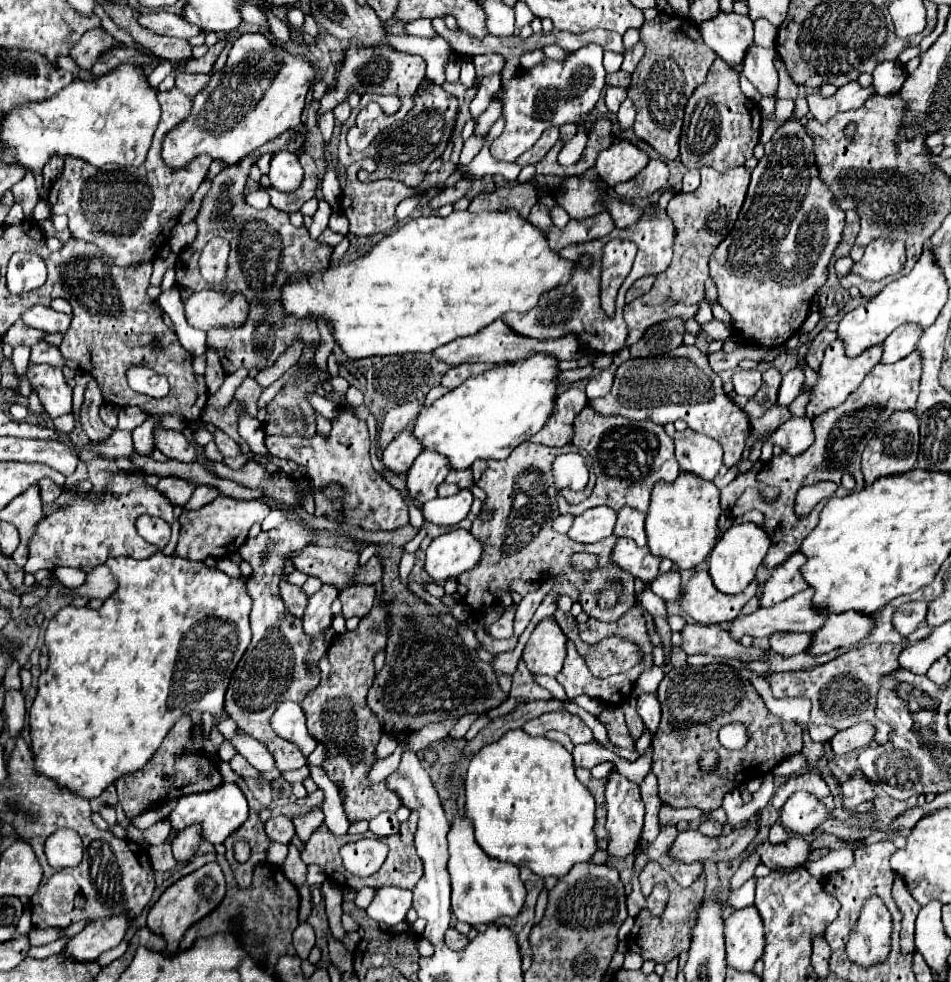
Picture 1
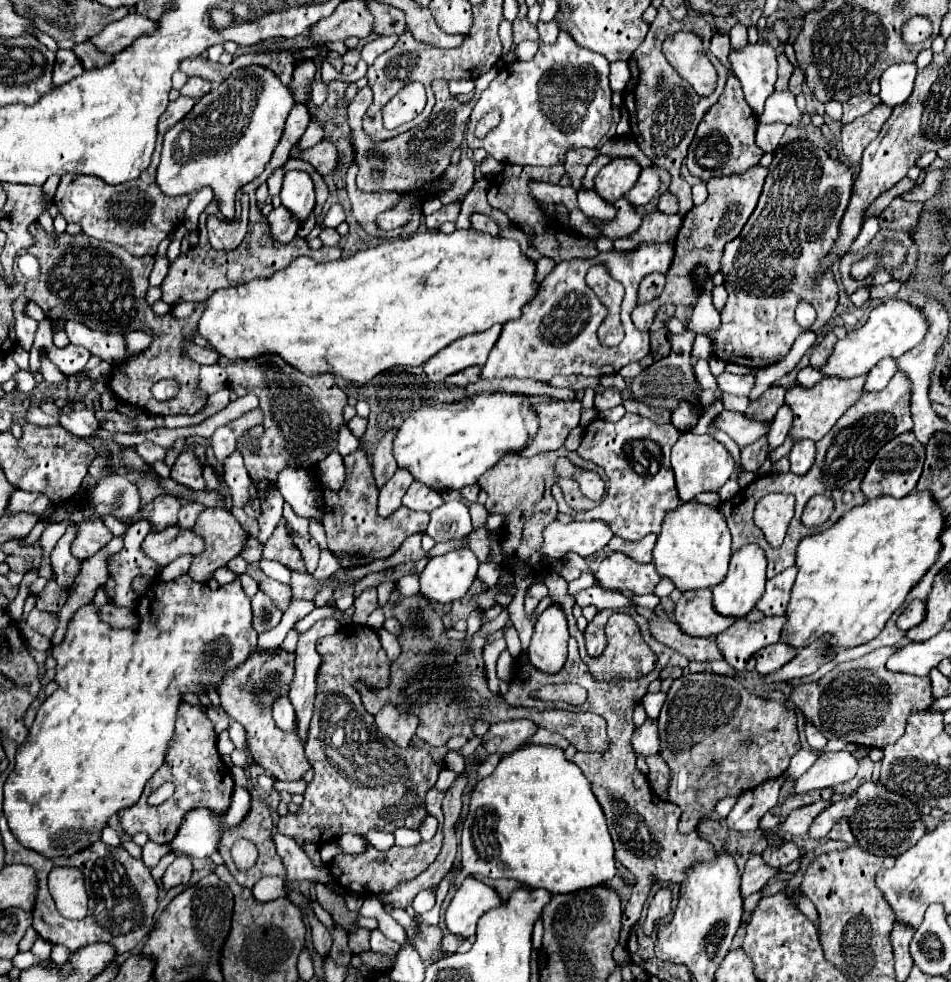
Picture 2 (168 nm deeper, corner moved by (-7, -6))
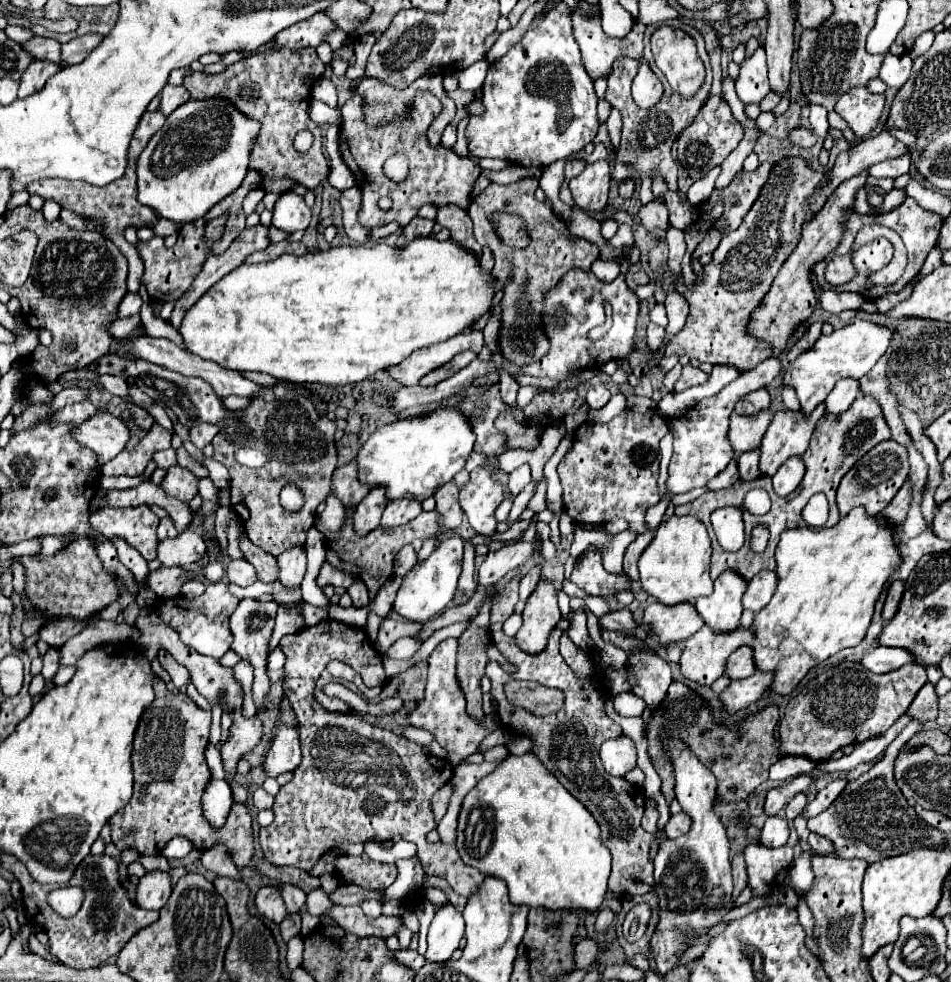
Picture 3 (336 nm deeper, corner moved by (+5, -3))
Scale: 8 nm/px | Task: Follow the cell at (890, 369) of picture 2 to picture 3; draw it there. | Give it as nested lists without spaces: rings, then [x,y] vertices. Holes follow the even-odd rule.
[[[841,379],[833,387],[833,391],[825,399],[825,413],[827,415],[839,415],[849,409],[849,405],[859,395],[859,381],[857,379]]]

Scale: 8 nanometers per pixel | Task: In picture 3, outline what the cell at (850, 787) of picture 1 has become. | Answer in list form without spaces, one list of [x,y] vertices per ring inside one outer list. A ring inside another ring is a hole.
[[[815,833],[809,835],[809,845],[811,845],[813,853],[817,853],[817,855],[825,855],[825,853],[829,853],[833,849],[833,843],[829,843],[825,837],[819,837]]]

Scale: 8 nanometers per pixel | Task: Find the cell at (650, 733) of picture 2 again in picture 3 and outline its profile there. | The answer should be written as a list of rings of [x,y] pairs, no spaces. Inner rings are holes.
[[[625,735],[617,739],[607,739],[601,745],[599,757],[601,757],[605,771],[613,777],[625,777],[637,765],[635,743]]]

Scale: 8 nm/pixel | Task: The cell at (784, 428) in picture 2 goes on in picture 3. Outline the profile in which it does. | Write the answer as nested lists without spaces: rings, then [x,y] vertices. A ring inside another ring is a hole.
[[[759,449],[739,455],[737,457],[737,469],[739,469],[739,479],[741,481],[751,481],[759,477]]]

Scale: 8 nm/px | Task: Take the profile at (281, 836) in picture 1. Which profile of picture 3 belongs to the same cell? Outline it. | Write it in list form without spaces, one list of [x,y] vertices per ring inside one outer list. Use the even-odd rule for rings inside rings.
[[[275,885],[261,887],[255,895],[255,909],[263,919],[269,919],[273,923],[281,923],[287,915],[287,909],[283,905],[283,899],[279,897],[279,891]]]

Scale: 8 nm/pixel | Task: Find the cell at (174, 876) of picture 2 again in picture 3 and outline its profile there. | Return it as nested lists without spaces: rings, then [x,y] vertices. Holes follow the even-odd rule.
[[[153,871],[141,877],[137,885],[137,895],[135,895],[135,905],[141,909],[155,909],[159,911],[171,895],[171,879],[169,873],[163,871]]]

